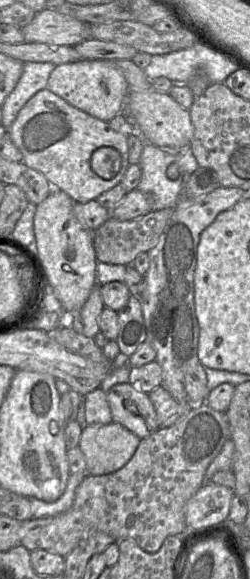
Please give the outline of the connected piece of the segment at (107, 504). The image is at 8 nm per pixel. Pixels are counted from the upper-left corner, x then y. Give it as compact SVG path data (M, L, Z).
M206 403L192 405L175 424L159 428L149 437L141 439L135 454L121 469L107 475L86 476L77 487L74 502L69 510L55 516L21 521L20 544L30 552L44 549L66 557L83 536L90 531L101 531L112 536L116 542L132 539L144 551L157 552L168 536L178 535L185 530L186 503L206 483L207 468L230 436L230 426L225 413L215 411Z

